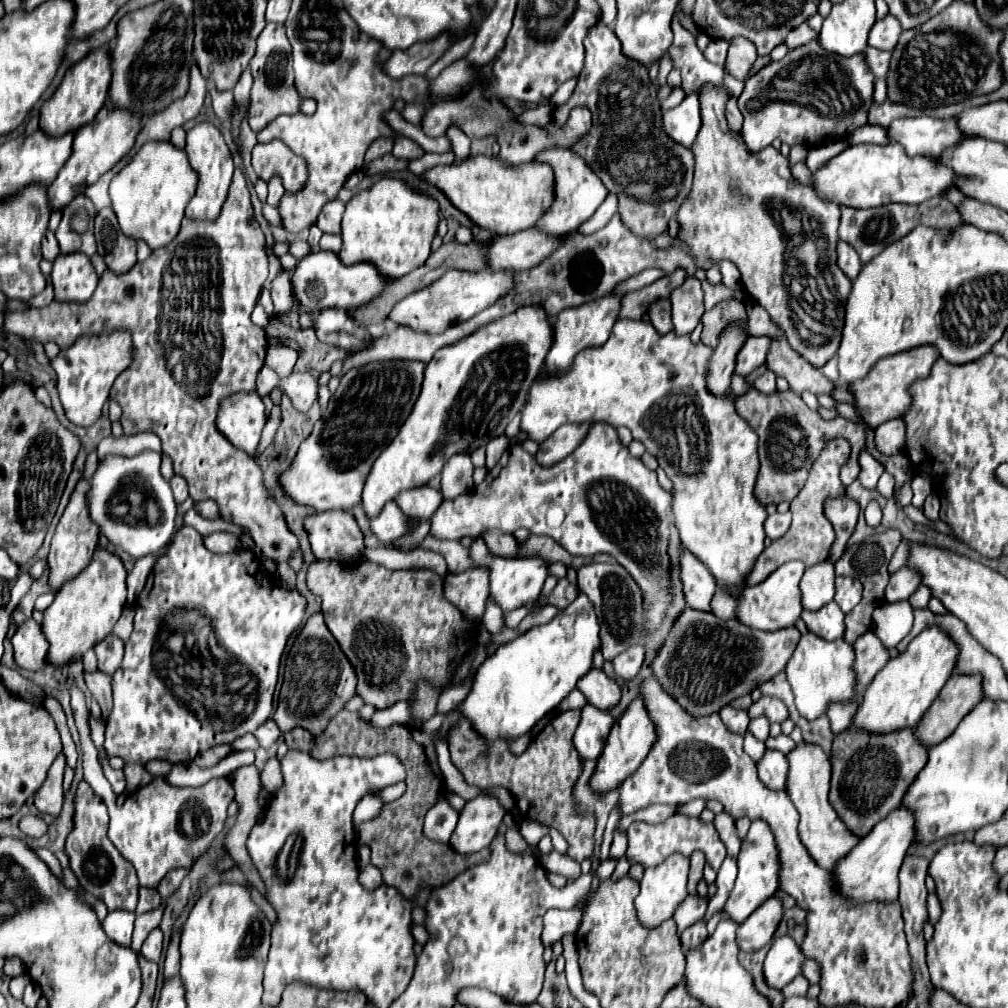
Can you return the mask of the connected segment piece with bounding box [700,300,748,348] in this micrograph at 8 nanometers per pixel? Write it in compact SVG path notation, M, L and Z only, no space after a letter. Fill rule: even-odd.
M726 300L726 302L718 304L716 308L712 308L710 312L704 312L704 318L702 318L704 328L702 328L700 340L706 346L716 348L718 346L720 332L724 332L734 322L740 322L740 324L746 324L748 322L746 308L738 300Z

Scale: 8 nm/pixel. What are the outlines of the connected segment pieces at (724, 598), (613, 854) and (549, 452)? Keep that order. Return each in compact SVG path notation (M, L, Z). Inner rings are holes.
M716 590L716 596L712 598L712 608L720 620L736 620L736 600L730 598L730 594Z
M616 826L614 828L614 838L612 838L612 844L610 844L608 858L610 860L620 860L624 854L626 854L626 834L624 834L624 830L620 830Z
M566 424L562 428L558 428L550 436L550 440L544 440L540 444L540 450L536 454L538 464L552 466L552 464L558 464L560 460L564 460L570 452L574 452L574 448L578 448L578 444L582 444L590 426L592 424Z

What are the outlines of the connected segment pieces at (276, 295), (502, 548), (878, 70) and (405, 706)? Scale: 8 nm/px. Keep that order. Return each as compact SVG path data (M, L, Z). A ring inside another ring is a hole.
M282 270L274 280L272 280L272 302L274 302L274 312L282 314L288 308L294 306L294 298L292 298L292 284L290 284L290 272Z
M486 530L486 532L480 532L480 538L496 556L504 556L504 558L518 556L518 542L510 534L504 534L498 530Z
M866 50L866 62L870 66L870 70L874 72L876 78L884 78L888 72L888 64L890 64L890 52L882 52L882 50Z
M396 702L394 706L380 710L370 718L370 724L374 724L374 728L388 728L394 724L410 726L410 704L408 702Z

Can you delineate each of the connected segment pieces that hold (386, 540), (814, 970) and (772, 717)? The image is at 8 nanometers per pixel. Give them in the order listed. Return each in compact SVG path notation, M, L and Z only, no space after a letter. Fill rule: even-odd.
M392 502L386 504L386 508L382 508L382 512L376 518L370 518L370 532L382 544L392 544L394 540L398 540L402 532L406 532L406 526L408 526L406 514L402 514L400 508Z
M804 960L804 964L802 964L802 976L804 976L810 984L818 984L818 980L820 980L820 966L818 966L818 962L814 962L814 960Z
M762 696L758 702L750 706L748 712L750 712L750 718L766 716L770 722L778 722L778 724L782 724L788 718L786 704L774 696Z

